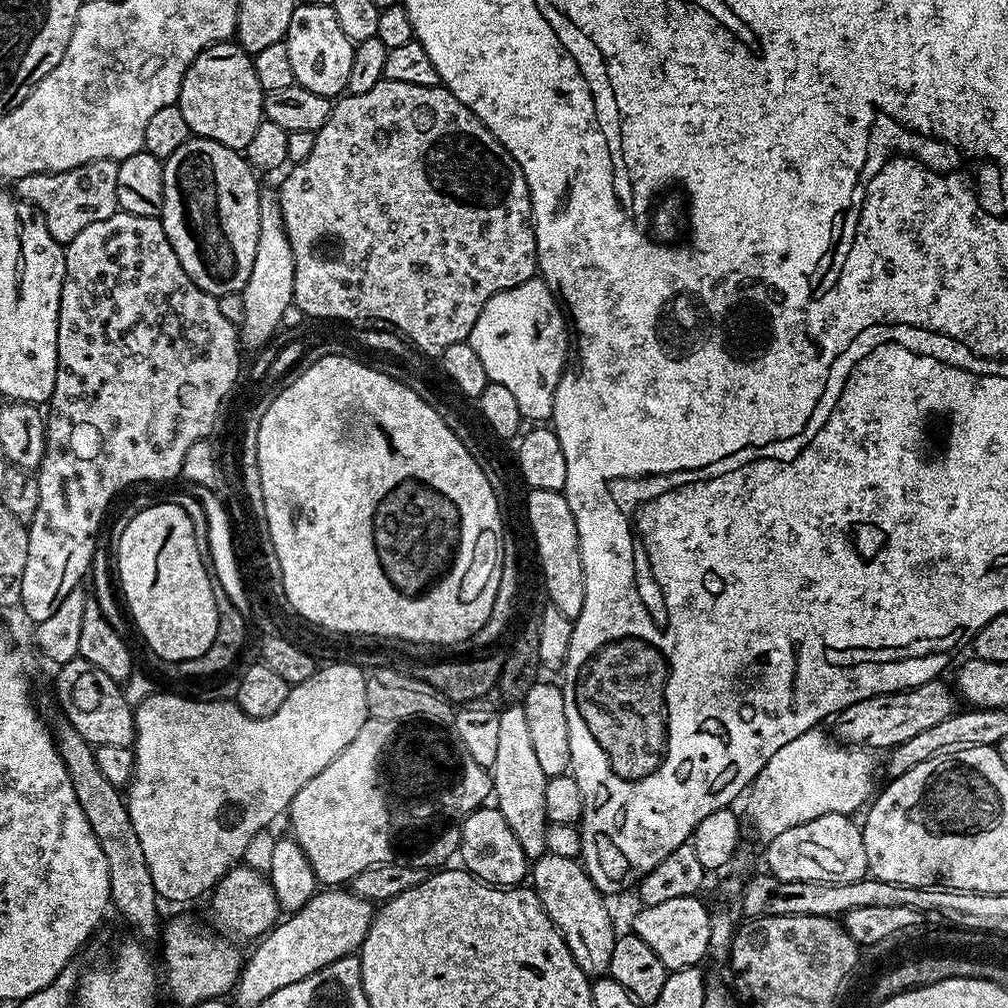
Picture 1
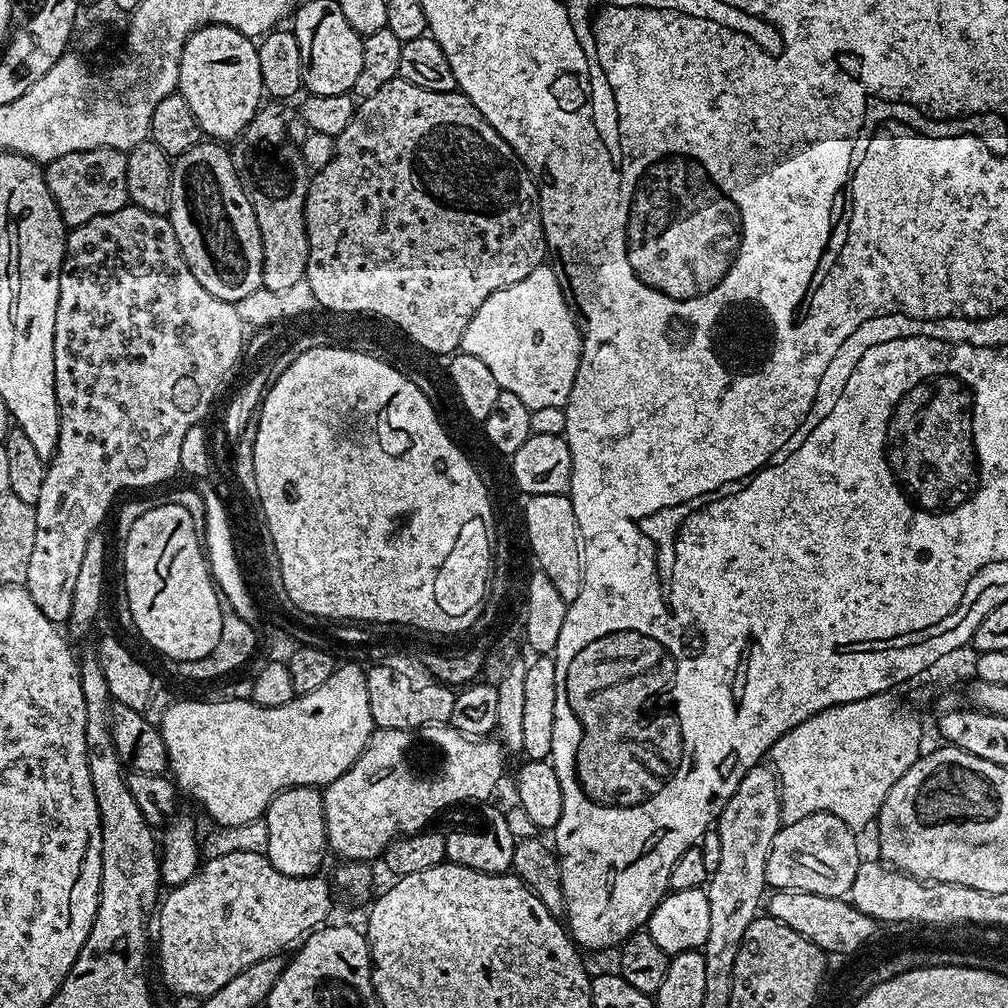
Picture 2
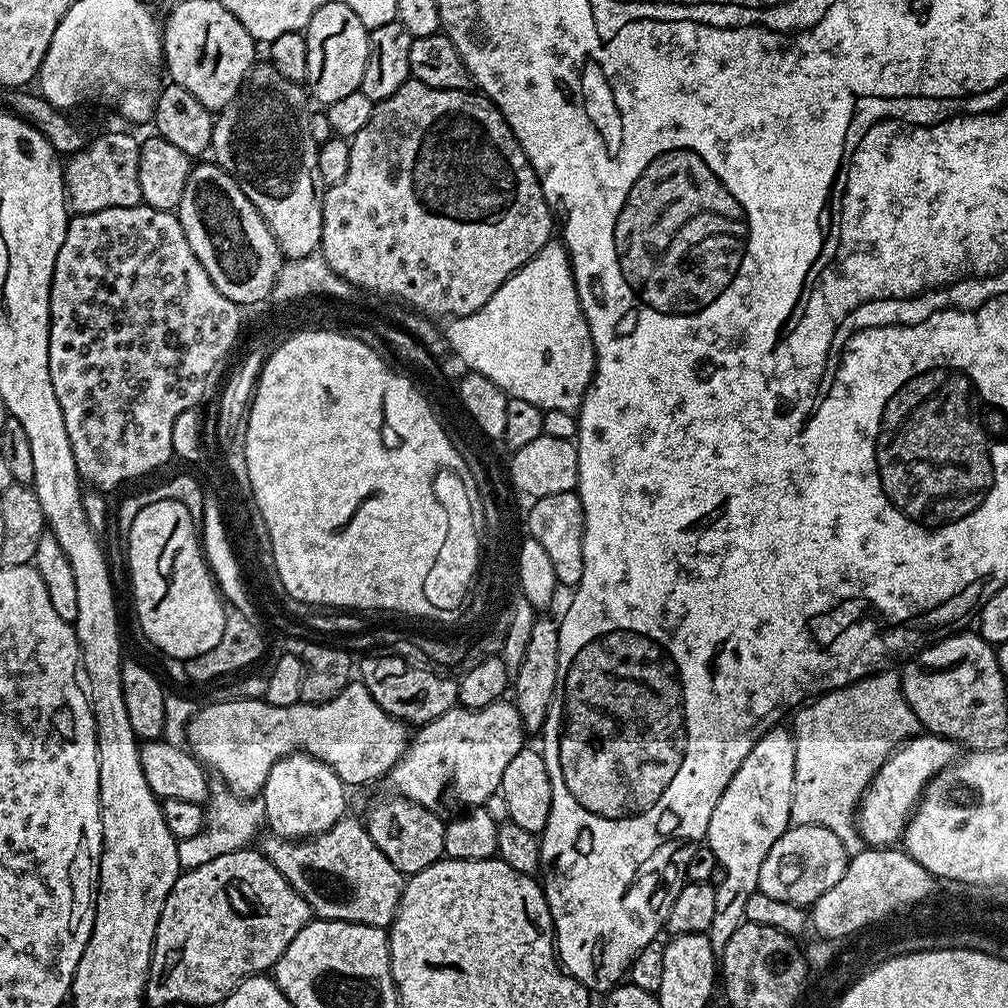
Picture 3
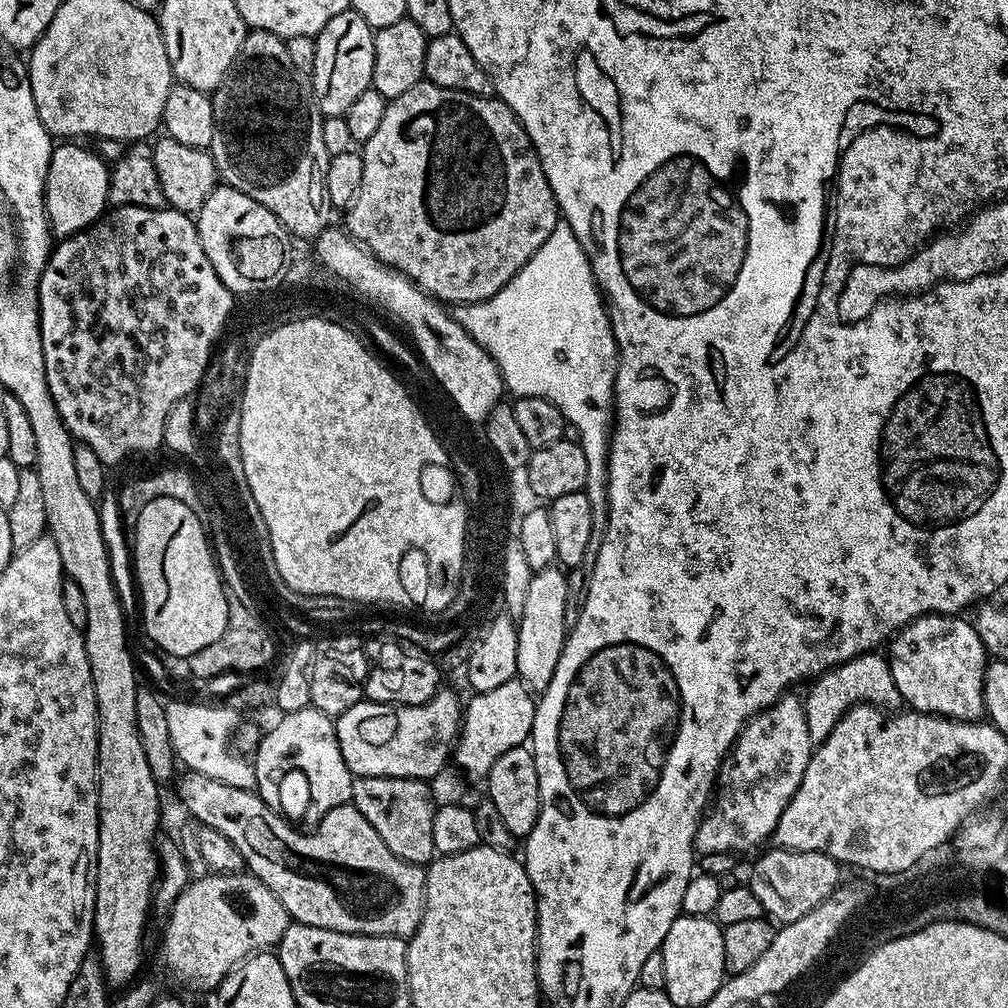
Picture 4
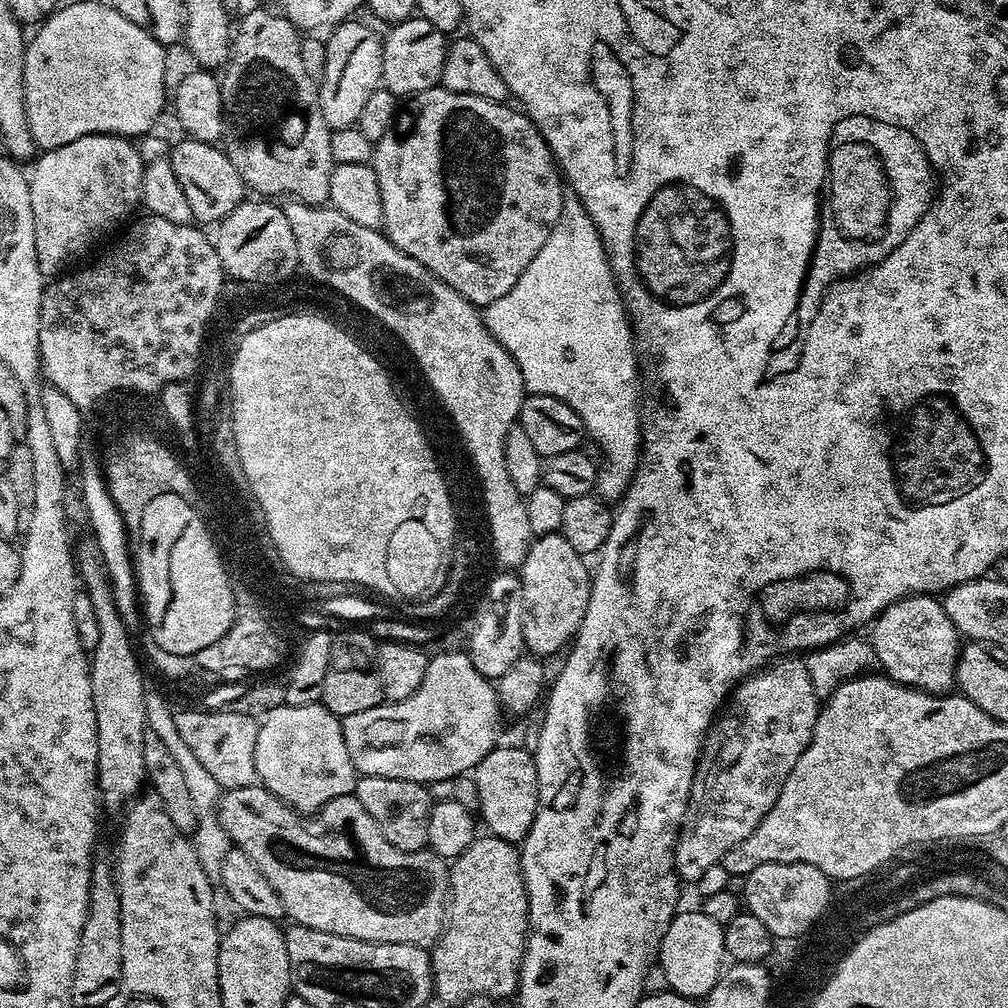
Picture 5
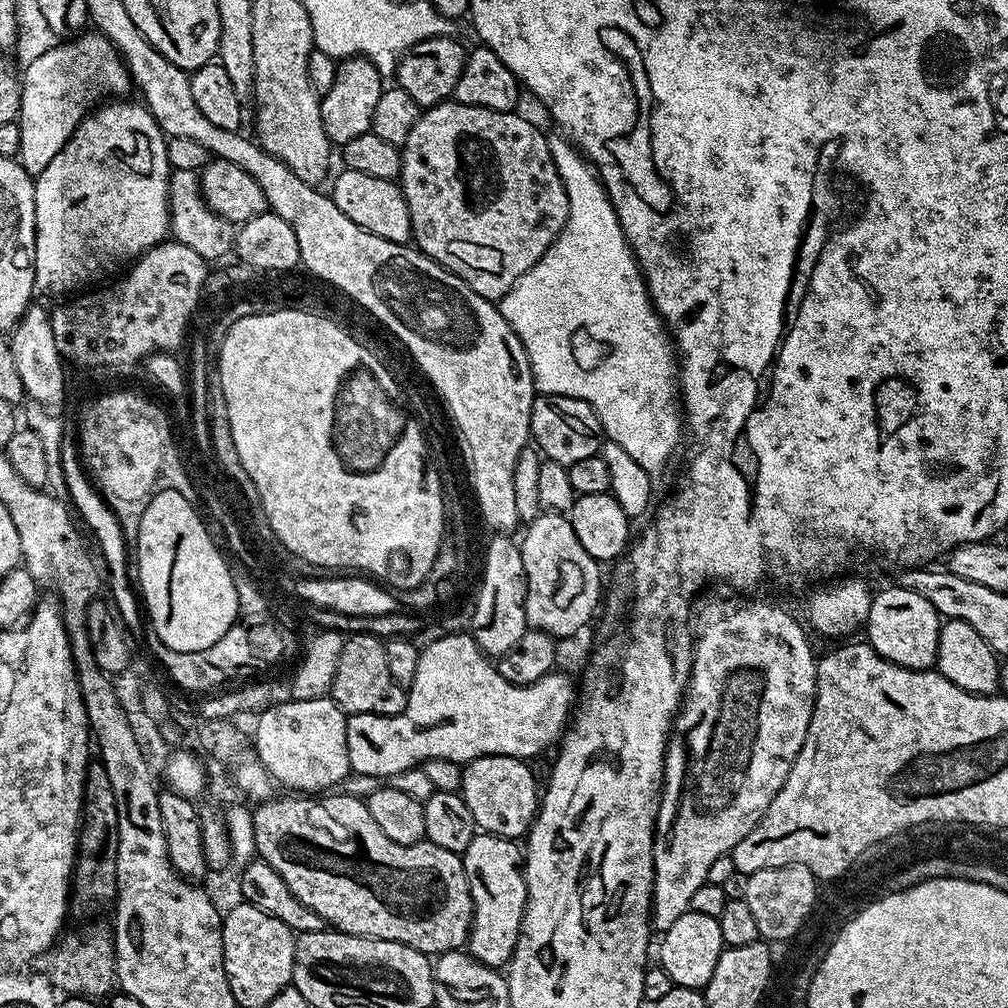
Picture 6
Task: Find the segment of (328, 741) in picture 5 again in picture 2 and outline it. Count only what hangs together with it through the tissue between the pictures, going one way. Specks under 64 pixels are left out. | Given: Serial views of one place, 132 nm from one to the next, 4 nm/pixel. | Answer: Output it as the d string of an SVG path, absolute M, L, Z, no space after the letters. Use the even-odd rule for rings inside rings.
M316 786L286 788L270 802L262 819L269 830L268 861L287 876L314 876L321 871L324 855L329 855L326 818L324 817L324 798Z

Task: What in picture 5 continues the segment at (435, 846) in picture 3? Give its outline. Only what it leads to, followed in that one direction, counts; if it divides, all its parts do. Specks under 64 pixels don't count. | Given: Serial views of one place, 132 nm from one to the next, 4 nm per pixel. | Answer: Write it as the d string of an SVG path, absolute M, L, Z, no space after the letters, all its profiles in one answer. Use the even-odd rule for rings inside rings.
M360 776L356 781L355 793L358 802L366 806L366 814L378 822L378 830L398 850L418 852L428 848L430 830L430 810L433 798L429 789L418 782L402 778L382 778L381 776Z

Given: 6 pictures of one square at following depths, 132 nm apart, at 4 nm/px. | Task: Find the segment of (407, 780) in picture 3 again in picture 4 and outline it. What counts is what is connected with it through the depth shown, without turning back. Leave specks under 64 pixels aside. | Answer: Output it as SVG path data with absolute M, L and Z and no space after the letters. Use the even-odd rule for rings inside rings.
M519 679L502 682L502 686L498 686L495 690L477 692L471 698L473 700L469 704L467 701L462 708L460 734L454 745L454 764L456 760L457 766L472 779L469 781L480 782L487 777L489 770L494 766L494 762L498 762L498 758L502 758L502 754L506 754L506 750L514 750L529 743L534 726L536 700L528 685Z

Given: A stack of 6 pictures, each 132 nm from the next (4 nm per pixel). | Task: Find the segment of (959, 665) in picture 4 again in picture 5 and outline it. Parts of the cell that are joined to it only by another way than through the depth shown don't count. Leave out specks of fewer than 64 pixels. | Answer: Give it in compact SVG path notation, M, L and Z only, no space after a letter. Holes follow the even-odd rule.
M913 594L894 602L872 621L870 631L877 665L889 680L905 684L907 688L919 688L921 692L948 694L953 691L962 637L935 595Z

